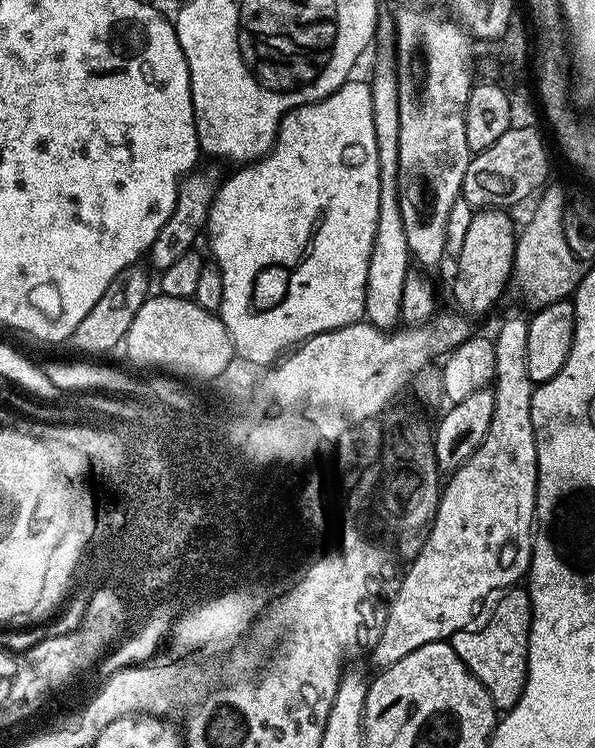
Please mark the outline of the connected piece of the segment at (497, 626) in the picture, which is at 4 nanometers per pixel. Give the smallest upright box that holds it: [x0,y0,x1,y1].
[450,590,532,706]

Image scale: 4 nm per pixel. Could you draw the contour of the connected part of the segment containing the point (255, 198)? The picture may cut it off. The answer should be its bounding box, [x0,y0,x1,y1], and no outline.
[206,78,380,366]

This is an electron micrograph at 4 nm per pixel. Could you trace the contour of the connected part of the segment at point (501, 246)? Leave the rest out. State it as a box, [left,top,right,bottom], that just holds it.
[452,208,517,313]

